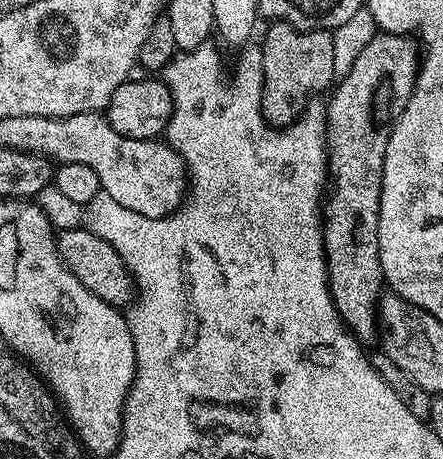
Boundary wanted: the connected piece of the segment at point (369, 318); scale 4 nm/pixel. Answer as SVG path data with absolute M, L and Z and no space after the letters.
M376 33L372 41L360 49L356 61L352 61L352 69L337 80L336 86L329 92L330 103L325 104L328 190L322 207L322 247L326 252L326 274L330 281L330 295L343 323L363 345L369 345L373 339L375 342L378 300L384 291L378 236L384 157L388 137L392 137L392 129L412 97L419 62L420 47L411 36Z

